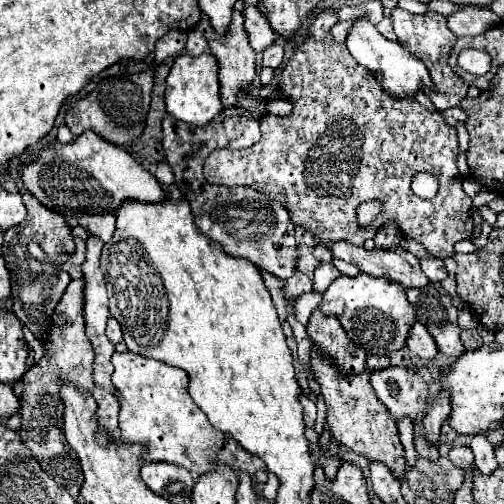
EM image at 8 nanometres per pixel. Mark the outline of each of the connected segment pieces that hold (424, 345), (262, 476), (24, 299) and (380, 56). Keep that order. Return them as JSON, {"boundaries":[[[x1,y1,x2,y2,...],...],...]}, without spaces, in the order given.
{"boundaries":[[[416,322,412,326,412,330,408,332,408,340,406,340,406,346,420,358,434,358,438,354,438,346,434,342,434,338,430,336,430,332,420,324]],[[114,352,112,364,114,364,112,384,118,392,120,404,120,418,118,418,120,438,126,442,144,444,146,446,146,452,142,454,144,462,168,462,184,466,192,474,204,474,216,468,212,460,218,456,220,460,226,460,236,472,246,470,252,478,254,490,264,498,274,500,280,486,278,478,272,472,268,472,266,464,260,458,246,454,232,438,226,440,222,432,212,428,204,412,188,396,188,376,184,370,168,366,158,360,144,358,134,352]],[[22,194,24,206,28,210,26,222,16,230,4,232,4,260,12,278,12,312,18,316,18,320,40,340,48,342,46,332,50,326,50,318,70,284,70,274,62,272,62,254,72,256,74,254,74,240,70,238,70,228,66,220,48,210,46,206,40,206,32,194]],[[368,18,354,20,354,28,348,34,346,46,348,46,350,54,354,56,354,60,360,66,368,68,376,76,376,80,380,82,384,92,388,92,392,98,398,98,398,100,414,98,418,92,424,92,426,88,434,90,428,68,416,56,412,56,402,44,386,40]]]}

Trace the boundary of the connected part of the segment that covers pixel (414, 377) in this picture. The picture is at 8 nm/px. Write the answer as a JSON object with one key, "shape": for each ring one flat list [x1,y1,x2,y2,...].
{"shape":[[390,366,386,370,372,372,370,382,376,396,394,418,410,418,412,422,420,422,424,418,428,384,416,372]]}

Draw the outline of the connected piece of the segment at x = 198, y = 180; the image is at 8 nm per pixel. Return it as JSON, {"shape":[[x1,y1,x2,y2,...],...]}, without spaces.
{"shape":[[244,108,222,110,208,126,202,128,188,126,172,116,166,116,162,130,166,160,174,172,178,190,188,198,198,230,206,238,218,242,226,254,246,258,278,278,290,278,298,266,298,248,294,226,284,206,280,206,274,198,268,198,268,194,260,194,252,188,214,186,202,176,204,160,216,148,250,148,260,140,260,126,252,114]]}

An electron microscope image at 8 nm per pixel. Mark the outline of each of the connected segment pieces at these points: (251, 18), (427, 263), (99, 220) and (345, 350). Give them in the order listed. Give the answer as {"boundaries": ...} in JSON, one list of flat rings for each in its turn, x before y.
{"boundaries":[[[248,6,244,8,244,18,246,18,246,30,250,36,250,46,254,48,254,52,262,52,264,48,274,44,274,32,270,32,270,24,264,18,264,14,260,14,260,10,256,6]],[[424,258,420,262,422,262,422,272,428,276,430,282,442,282,448,276,444,260,440,260,440,258]],[[86,214,78,220,80,226,84,226,92,236,98,236,102,242,110,242,116,230,116,218,112,214]],[[316,308,308,322,308,336,320,346,320,350,328,352,344,374,358,374,366,370,366,352,348,338,334,314,324,314]]]}

